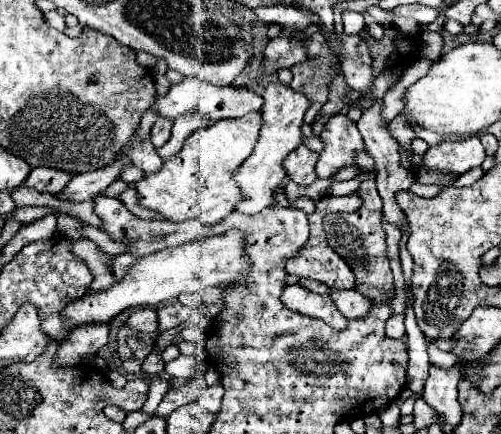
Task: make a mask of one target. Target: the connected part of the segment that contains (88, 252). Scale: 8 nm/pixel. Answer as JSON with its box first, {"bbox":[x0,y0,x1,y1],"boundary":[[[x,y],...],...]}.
{"bbox":[71,238,137,290],"boundary":[[[79,238],[79,240],[71,240],[71,252],[83,260],[87,264],[87,268],[93,274],[93,290],[103,290],[113,286],[119,276],[123,274],[121,268],[127,268],[131,262],[135,262],[137,258],[133,258],[133,254],[119,254],[119,256],[109,256],[105,252],[101,252],[91,240],[87,238]]]}

